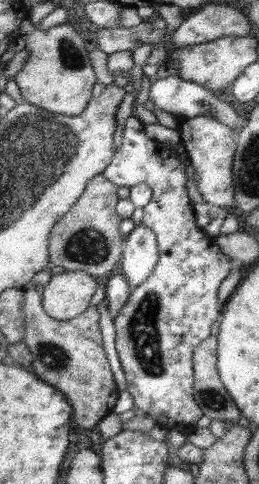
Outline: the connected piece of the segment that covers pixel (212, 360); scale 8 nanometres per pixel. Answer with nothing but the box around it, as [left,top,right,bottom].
[193,338,241,422]

